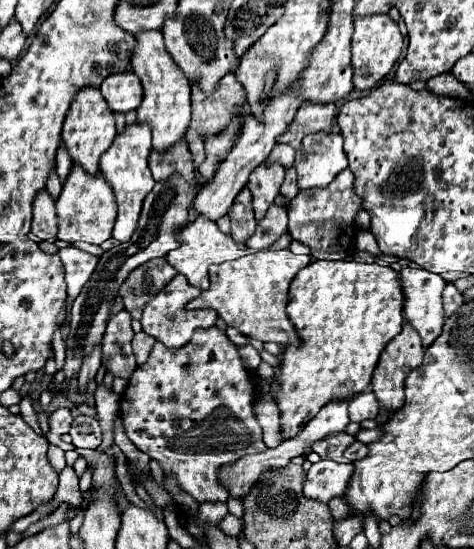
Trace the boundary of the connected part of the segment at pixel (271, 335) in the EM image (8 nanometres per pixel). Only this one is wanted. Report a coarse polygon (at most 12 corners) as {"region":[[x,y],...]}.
{"region":[[258,251],[212,265],[188,307],[262,343],[300,345],[286,313],[308,255]]}

